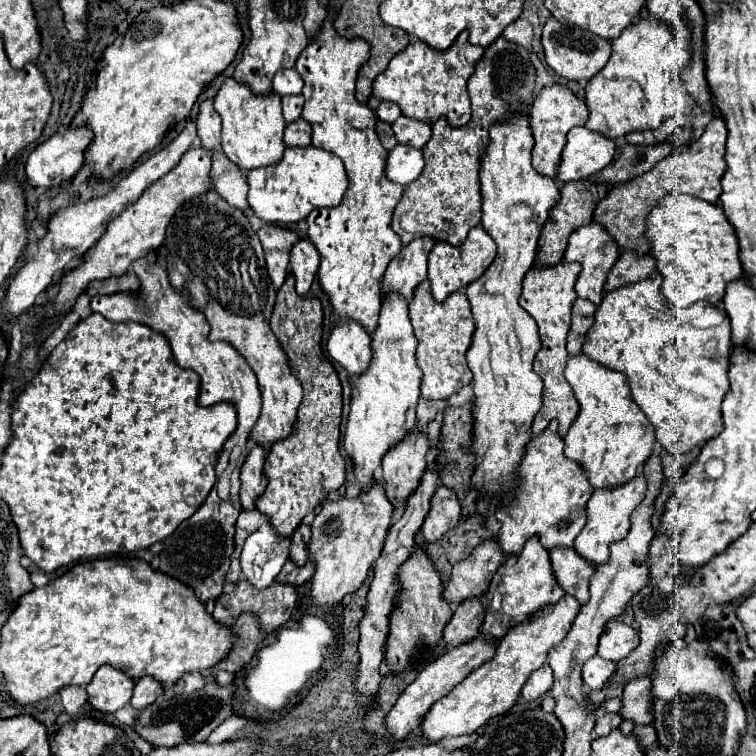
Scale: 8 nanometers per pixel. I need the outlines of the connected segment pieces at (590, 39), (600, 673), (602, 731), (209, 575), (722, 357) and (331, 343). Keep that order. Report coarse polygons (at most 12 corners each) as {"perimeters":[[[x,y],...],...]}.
{"perimeters":[[[553,16],[543,26],[547,64],[589,80],[609,60],[609,40]],[[593,656],[583,666],[589,690],[609,686],[617,664]],[[603,714],[595,722],[595,734],[607,736],[623,722],[619,714]],[[211,490],[157,554],[203,604],[221,596],[241,512]],[[653,276],[609,292],[583,354],[627,374],[681,456],[723,430],[731,328]],[[337,324],[329,356],[351,376],[371,362],[371,336],[355,324]]]}

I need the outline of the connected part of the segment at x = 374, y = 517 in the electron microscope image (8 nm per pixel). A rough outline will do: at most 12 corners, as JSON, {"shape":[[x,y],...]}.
{"shape":[[375,482],[311,524],[311,600],[339,604],[379,558],[393,506]]}

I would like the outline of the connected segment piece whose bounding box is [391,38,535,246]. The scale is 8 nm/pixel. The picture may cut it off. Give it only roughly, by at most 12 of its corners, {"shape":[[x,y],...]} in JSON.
{"shape":[[499,38],[467,84],[465,126],[431,126],[391,228],[459,246],[481,222],[493,122],[533,104],[535,68]]}

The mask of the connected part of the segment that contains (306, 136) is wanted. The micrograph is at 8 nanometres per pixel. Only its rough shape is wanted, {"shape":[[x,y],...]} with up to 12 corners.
{"shape":[[303,118],[285,126],[289,148],[309,146],[311,128]]}

